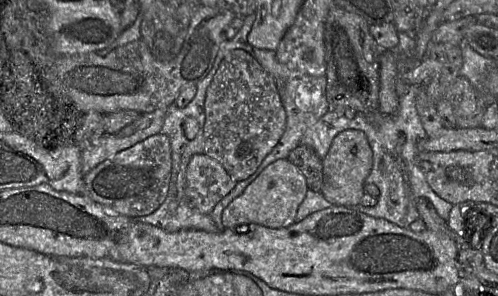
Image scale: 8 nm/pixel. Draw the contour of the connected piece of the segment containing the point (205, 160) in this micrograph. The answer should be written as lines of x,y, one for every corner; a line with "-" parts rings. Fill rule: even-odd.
197,154
186,168
185,195
191,207
209,215
237,183
220,163
205,154

